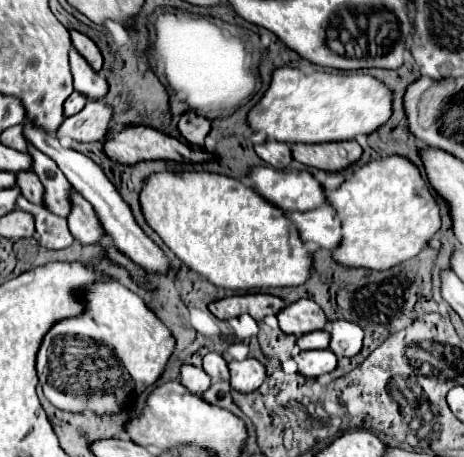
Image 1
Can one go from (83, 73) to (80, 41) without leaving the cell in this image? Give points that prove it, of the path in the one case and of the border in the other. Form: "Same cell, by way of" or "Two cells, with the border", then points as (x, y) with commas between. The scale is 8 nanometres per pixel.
Two cells, with the border (73, 48), (86, 59), (94, 71), (100, 72)

